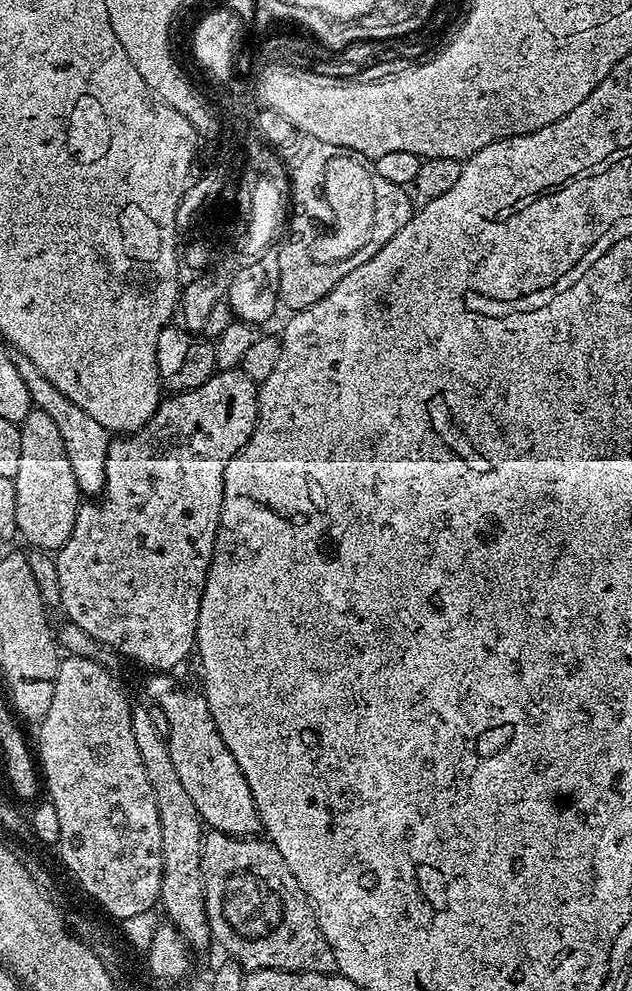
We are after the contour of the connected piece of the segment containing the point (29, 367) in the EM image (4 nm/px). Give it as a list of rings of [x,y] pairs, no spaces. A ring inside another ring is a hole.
[[[18,351],[12,352],[12,361],[18,369],[18,374],[22,377],[22,382],[26,382],[26,390],[30,390],[30,398],[33,405],[41,408],[58,426],[58,434],[62,438],[62,446],[66,446],[66,458],[70,458],[70,470],[74,470],[74,482],[78,490],[85,497],[96,498],[101,495],[106,486],[106,464],[108,458],[108,446],[110,443],[110,434],[102,422],[97,422],[91,414],[86,414],[82,406],[74,406],[50,378],[46,378],[26,354]]]

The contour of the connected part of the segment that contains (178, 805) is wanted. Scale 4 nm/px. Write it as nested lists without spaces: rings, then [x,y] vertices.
[[[146,706],[132,710],[132,729],[142,766],[146,766],[146,778],[150,778],[150,790],[154,790],[154,802],[158,806],[158,822],[162,822],[162,886],[159,907],[164,907],[167,923],[178,930],[189,949],[204,948],[213,943],[212,931],[206,918],[204,879],[202,878],[202,842],[206,825],[201,820],[190,794],[182,787],[174,762],[170,762],[170,750],[166,737],[158,734],[149,717]]]

